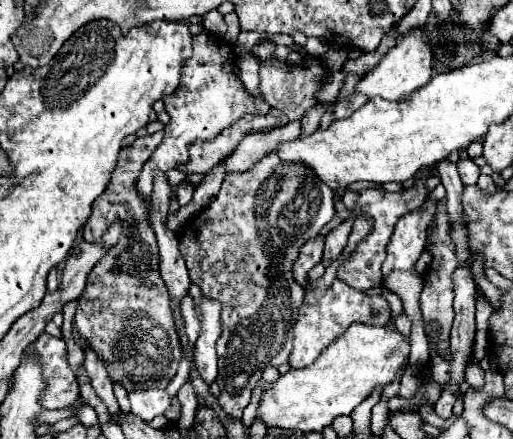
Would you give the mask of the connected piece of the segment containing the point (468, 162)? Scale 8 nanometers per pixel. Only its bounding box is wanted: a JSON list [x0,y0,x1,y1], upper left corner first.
[458,159,480,185]

